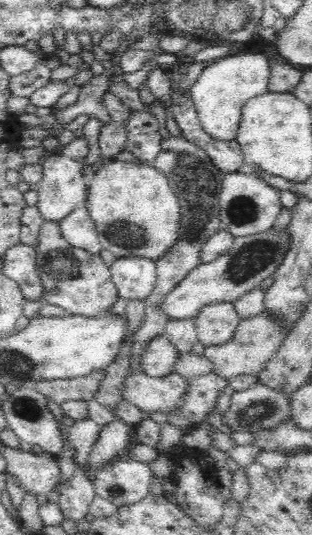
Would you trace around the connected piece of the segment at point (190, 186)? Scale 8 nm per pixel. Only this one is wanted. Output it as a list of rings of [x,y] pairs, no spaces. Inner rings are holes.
[[[168,137],[161,141],[161,153],[152,164],[160,173],[168,178],[168,183],[177,197],[181,207],[180,239],[160,259],[157,259],[157,282],[152,293],[145,299],[147,308],[142,327],[134,333],[132,353],[130,353],[130,373],[142,373],[140,368],[141,353],[145,345],[156,336],[165,333],[169,317],[161,310],[161,301],[171,289],[182,281],[197,265],[200,265],[202,246],[214,234],[221,230],[220,200],[222,179],[225,173],[220,171],[206,151],[188,139]]]

